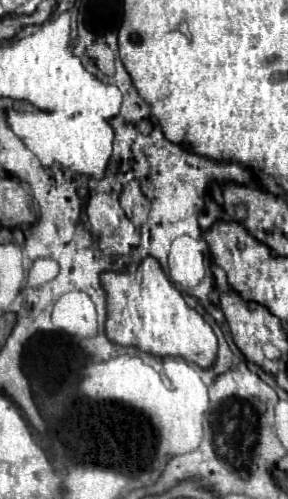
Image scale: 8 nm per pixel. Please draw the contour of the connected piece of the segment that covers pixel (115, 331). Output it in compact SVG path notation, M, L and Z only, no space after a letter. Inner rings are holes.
M156 258L140 262L134 274L106 272L102 286L108 294L108 320L106 336L120 346L134 346L146 354L168 358L180 356L200 368L212 368L216 362L218 340L210 324L186 304L184 296L168 280Z

